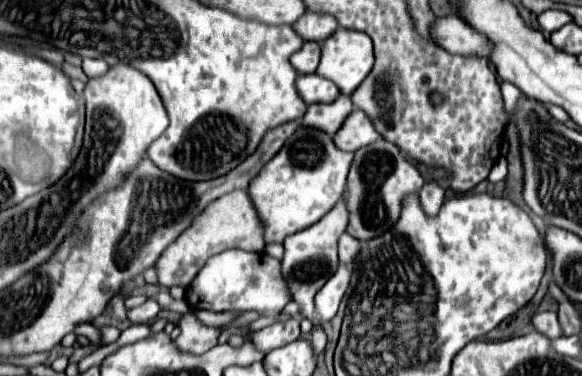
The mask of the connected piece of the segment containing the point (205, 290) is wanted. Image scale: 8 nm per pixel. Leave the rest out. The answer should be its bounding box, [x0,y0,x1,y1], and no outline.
[186,249,288,317]

